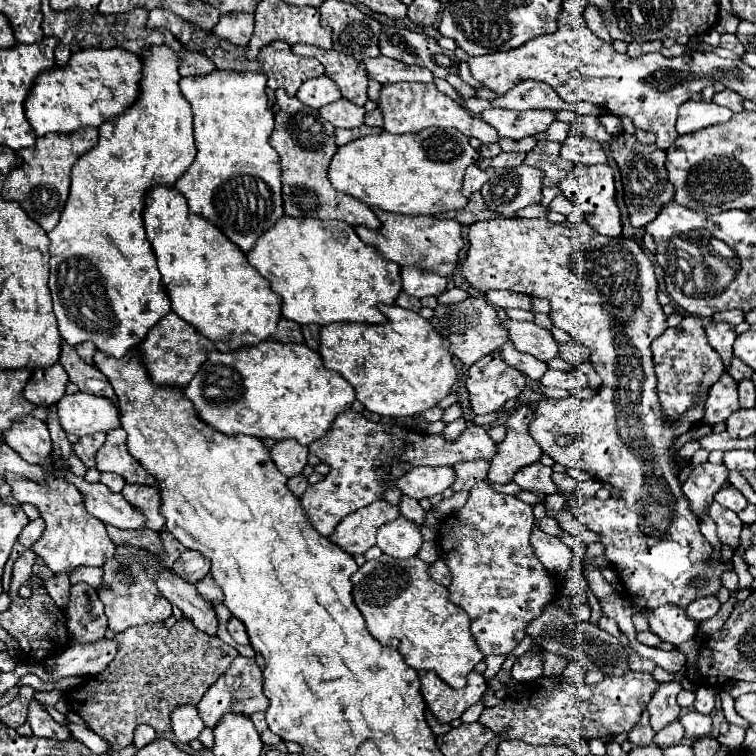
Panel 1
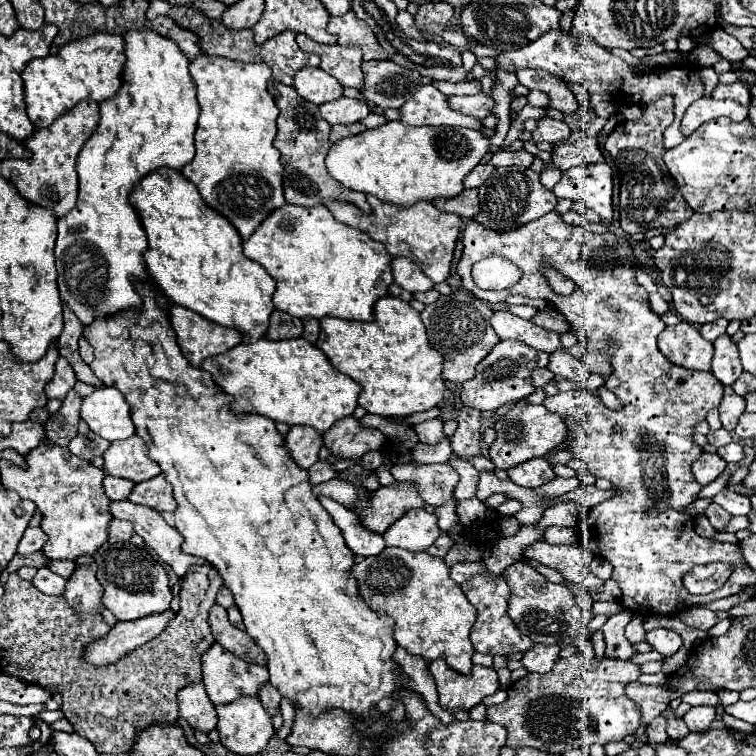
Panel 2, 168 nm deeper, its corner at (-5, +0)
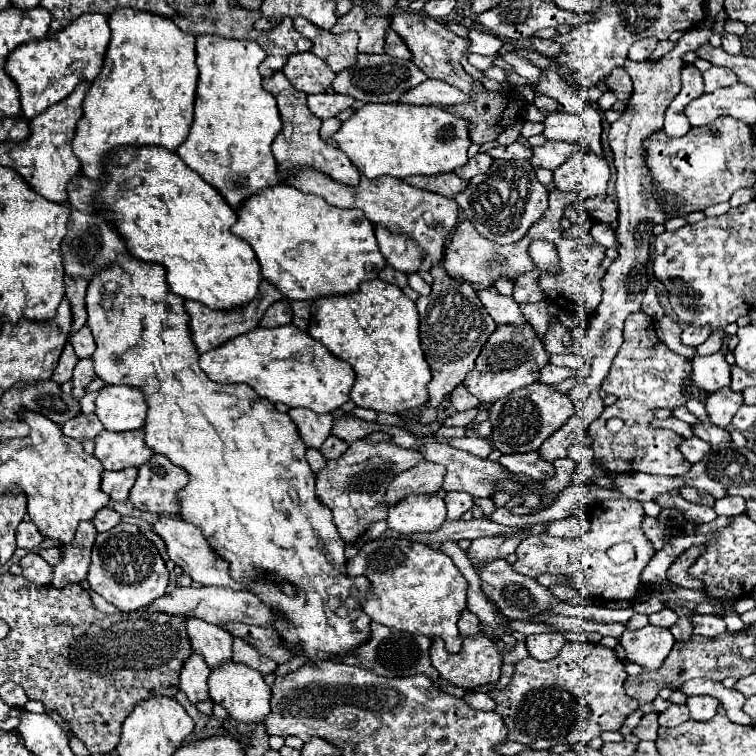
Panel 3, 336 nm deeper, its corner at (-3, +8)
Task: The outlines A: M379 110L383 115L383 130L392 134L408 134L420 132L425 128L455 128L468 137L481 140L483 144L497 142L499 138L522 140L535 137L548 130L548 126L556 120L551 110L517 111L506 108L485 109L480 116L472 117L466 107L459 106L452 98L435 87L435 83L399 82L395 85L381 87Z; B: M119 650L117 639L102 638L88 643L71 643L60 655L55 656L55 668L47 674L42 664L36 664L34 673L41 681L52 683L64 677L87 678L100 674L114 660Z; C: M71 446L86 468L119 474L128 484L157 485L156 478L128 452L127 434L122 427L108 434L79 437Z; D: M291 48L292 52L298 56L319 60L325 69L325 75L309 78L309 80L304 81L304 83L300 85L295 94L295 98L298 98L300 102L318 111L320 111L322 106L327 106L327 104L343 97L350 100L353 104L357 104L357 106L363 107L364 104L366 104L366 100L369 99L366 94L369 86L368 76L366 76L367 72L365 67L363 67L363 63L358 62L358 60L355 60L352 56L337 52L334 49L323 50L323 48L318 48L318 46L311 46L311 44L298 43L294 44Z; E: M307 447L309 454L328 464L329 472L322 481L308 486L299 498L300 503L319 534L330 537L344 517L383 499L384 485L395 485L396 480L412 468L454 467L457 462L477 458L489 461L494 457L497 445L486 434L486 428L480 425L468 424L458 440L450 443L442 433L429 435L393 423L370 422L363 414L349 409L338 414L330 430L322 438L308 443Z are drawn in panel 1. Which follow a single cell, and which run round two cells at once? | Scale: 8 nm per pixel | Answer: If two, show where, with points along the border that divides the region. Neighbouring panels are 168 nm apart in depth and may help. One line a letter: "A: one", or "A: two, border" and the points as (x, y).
A: two, border (480, 116), (482, 120), (495, 130), (499, 137)
B: one
C: two, border (107, 434), (100, 448), (95, 453), (95, 467)
D: two, border (324, 75), (327, 75), (337, 85), (339, 92), (343, 96)
E: one

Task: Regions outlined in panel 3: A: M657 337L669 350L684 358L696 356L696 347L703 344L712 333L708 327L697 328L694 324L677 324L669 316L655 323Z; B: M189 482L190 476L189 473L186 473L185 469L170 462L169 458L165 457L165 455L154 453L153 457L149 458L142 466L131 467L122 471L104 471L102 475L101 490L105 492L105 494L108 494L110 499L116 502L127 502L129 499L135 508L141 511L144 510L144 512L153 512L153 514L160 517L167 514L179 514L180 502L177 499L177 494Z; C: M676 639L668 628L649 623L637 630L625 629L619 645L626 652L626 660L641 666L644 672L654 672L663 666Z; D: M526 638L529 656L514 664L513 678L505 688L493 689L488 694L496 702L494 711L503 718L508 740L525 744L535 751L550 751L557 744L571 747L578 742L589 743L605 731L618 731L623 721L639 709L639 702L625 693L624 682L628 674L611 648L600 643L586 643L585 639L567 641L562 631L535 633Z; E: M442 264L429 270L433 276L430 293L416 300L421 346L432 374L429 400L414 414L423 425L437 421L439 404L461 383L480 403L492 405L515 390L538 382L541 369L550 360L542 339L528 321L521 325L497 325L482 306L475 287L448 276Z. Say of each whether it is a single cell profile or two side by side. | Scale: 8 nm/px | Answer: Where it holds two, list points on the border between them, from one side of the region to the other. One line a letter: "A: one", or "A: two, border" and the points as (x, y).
A: two, border (680, 324), (680, 340), (686, 345), (691, 345), (695, 348)
B: two, border (138, 467), (136, 480), (130, 487), (128, 498)
C: one
D: two, border (568, 641), (549, 659), (541, 660), (529, 655)
E: two, border (498, 325), (480, 349), (474, 366), (464, 377), (464, 382)

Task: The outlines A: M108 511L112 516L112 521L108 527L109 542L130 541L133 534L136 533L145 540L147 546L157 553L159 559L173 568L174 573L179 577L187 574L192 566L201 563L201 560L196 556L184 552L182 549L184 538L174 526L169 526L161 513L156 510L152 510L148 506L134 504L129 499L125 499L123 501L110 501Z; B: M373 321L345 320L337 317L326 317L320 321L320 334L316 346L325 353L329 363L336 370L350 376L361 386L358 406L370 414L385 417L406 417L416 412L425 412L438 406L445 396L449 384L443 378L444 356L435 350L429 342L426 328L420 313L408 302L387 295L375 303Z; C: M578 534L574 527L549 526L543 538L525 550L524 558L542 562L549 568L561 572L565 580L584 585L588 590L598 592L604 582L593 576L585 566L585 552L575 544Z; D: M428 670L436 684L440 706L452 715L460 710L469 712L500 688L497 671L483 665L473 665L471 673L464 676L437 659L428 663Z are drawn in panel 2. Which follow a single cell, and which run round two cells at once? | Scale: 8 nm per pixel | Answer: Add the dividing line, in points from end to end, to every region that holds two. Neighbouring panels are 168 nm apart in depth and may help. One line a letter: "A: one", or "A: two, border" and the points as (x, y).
A: two, border (112, 519), (128, 520), (134, 532)
B: one
C: two, border (542, 539), (552, 544), (574, 544)
D: one

